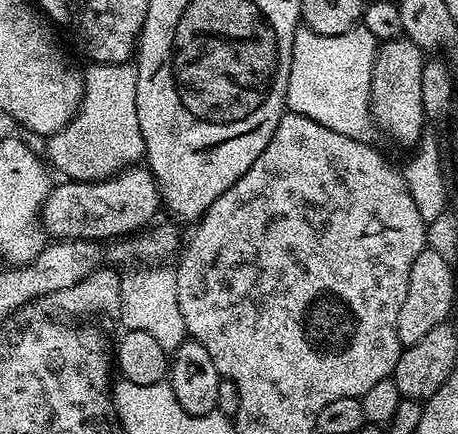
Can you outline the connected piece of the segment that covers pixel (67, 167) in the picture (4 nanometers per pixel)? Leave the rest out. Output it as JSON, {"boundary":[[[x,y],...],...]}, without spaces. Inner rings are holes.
{"boundary":[[[91,64],[84,73],[82,102],[78,113],[59,133],[45,142],[49,164],[72,181],[102,181],[137,166],[146,152],[146,141],[136,115],[136,75],[133,64]]]}

